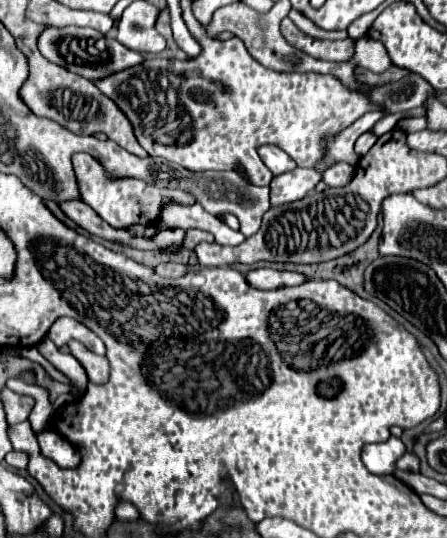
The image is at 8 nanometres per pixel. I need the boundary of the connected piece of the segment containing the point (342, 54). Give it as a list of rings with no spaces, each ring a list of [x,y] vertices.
[[[288,17],[282,19],[280,31],[292,47],[308,53],[310,57],[328,59],[328,61],[346,61],[348,57],[352,57],[352,39],[346,39],[346,41],[320,41],[320,39],[314,39],[314,37],[306,35],[304,31],[300,31]]]

